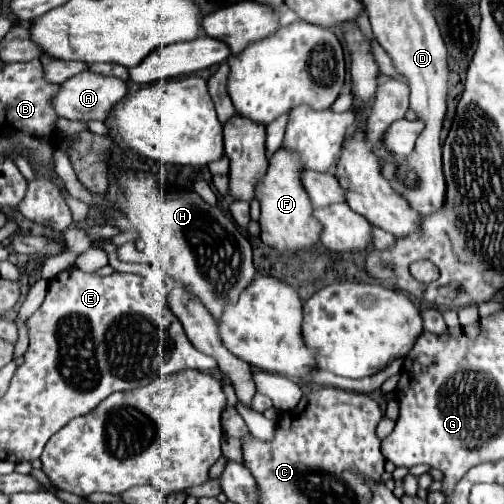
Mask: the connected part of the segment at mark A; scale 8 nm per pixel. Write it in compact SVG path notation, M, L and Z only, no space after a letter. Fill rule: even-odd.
M84 71L82 75L74 75L74 79L68 79L66 83L62 83L62 89L54 97L54 107L56 107L56 113L64 119L106 121L112 107L116 103L120 103L126 97L126 93L128 93L126 81L108 77L108 75L100 75L100 73L92 73L92 71Z

